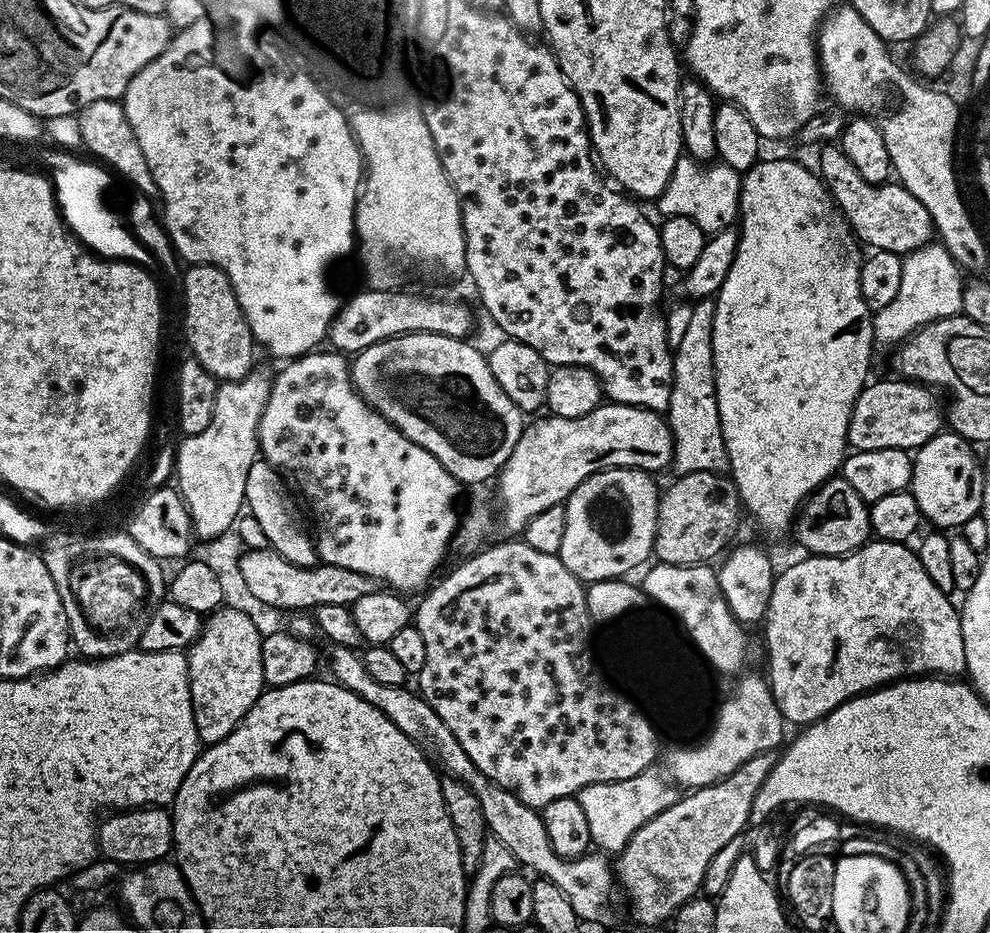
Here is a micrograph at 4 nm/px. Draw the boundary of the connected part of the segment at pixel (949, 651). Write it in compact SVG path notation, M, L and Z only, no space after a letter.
M869 539L856 552L849 556L814 556L805 555L805 560L792 564L783 573L777 575L772 583L772 593L768 603L768 613L764 615L762 629L764 628L764 644L768 647L768 672L766 679L772 689L772 697L776 699L776 705L780 708L785 721L789 725L800 724L807 726L815 720L821 720L830 710L842 706L855 696L861 696L864 692L873 692L876 688L883 688L886 684L895 684L898 680L906 680L917 676L935 674L941 678L956 678L967 669L966 646L962 638L962 626L960 625L960 612L951 604L949 593L938 590L934 582L930 582L930 574L922 570L922 562L915 551L908 549L907 543L899 544L889 540Z

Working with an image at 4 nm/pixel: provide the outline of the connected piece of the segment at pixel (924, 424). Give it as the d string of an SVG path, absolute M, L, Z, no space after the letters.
M908 378L895 379L876 381L873 379L871 382L865 383L850 414L850 422L848 423L849 449L858 452L862 450L894 450L895 448L915 450L926 442L930 442L930 438L934 438L945 427L946 416L942 411L942 404L936 401L937 393L935 391Z

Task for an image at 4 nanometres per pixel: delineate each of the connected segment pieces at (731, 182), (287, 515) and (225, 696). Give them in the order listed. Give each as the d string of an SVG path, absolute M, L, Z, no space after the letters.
M682 154L675 164L674 174L666 190L657 197L656 206L663 217L690 217L698 222L705 235L712 235L731 227L739 217L740 191L743 188L741 173L719 162L701 164L687 154Z
M257 458L254 466L250 466L250 474L246 474L246 494L244 503L247 511L258 518L258 526L266 530L266 538L272 551L282 554L286 562L294 562L303 568L311 568L317 563L316 546L313 537L304 529L288 492L284 489L286 480L278 469L263 458Z
M228 607L217 608L203 621L199 638L186 652L188 699L194 710L197 741L204 746L225 740L266 688L262 674L262 632L242 609Z

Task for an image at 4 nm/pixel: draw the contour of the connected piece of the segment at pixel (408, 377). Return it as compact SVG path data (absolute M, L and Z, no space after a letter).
M407 332L404 336L383 340L355 353L350 360L350 371L356 393L363 396L377 414L386 418L386 422L395 424L400 433L410 438L410 442L434 454L448 473L464 486L491 481L506 458L510 458L526 427L525 413L495 381L487 355L476 350L467 339L459 340L433 332Z

